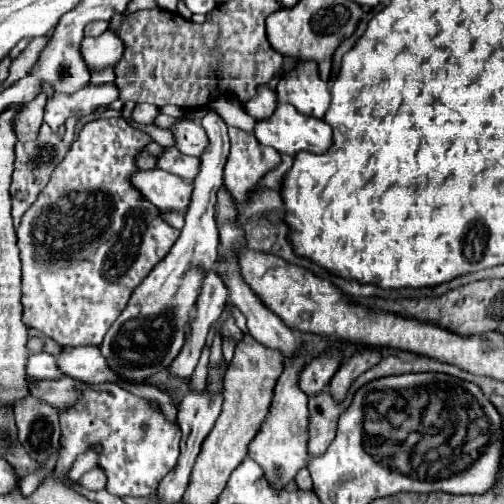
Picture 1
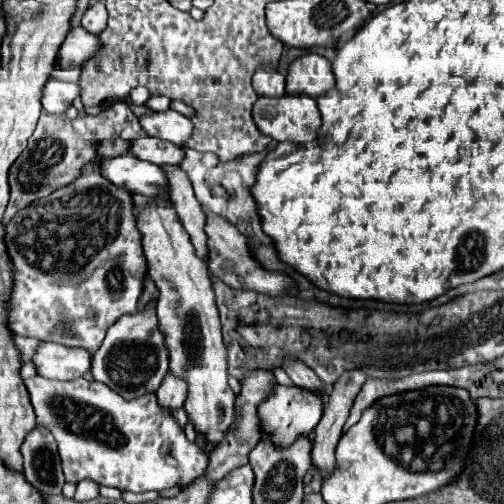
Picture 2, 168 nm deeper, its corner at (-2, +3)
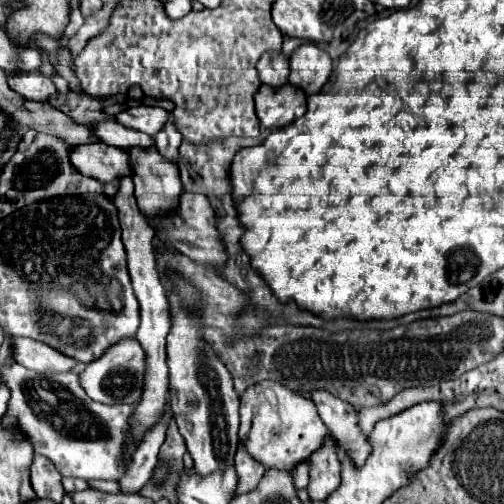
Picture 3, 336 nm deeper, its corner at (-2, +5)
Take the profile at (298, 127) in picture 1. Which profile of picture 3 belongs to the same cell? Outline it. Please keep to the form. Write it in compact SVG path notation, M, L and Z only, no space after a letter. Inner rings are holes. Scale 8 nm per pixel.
M262 85L256 95L256 115L266 129L280 129L306 113L306 95L298 87L284 85L272 89Z

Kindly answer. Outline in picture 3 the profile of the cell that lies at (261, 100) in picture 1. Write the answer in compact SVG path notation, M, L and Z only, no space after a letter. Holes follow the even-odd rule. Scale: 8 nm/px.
M264 53L256 65L260 81L264 85L270 85L274 89L282 87L288 83L288 59L282 53Z

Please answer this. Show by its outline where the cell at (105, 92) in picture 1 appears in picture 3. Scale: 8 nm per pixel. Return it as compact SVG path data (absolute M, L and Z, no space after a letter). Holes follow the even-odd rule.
M22 73L16 79L8 79L10 89L14 89L16 93L20 93L22 97L30 99L30 101L42 101L46 103L50 97L56 95L56 85L52 83L52 79L44 77L42 73Z

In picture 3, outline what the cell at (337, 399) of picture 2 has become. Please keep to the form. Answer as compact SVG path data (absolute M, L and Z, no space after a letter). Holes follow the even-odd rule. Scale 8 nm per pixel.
M324 439L324 447L308 459L310 465L310 483L308 493L310 499L322 501L340 485L340 459L336 451L336 443L332 439Z

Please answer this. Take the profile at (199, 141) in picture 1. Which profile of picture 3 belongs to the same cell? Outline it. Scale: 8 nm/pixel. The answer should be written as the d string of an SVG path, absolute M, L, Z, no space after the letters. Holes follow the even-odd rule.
M138 105L138 107L130 107L126 111L122 111L116 117L124 127L148 133L148 135L156 135L156 131L160 131L160 127L164 127L164 123L168 123L170 113L162 107L152 107L152 105Z

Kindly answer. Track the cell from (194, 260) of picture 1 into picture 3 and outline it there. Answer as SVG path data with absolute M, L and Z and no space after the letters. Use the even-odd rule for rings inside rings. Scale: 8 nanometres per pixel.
M120 339L114 347L108 347L104 355L84 369L80 375L80 385L90 399L100 403L136 403L144 391L144 349L138 339Z

